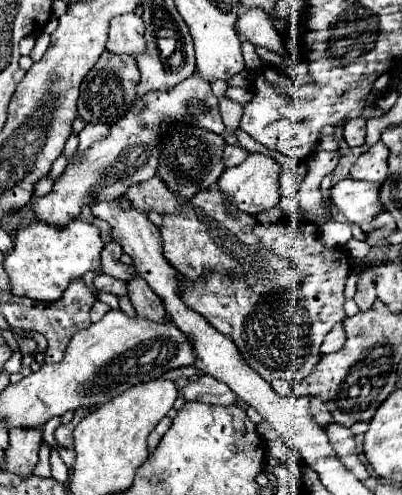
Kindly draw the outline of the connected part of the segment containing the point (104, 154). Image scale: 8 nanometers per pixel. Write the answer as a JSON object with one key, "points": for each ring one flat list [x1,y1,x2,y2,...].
{"points":[[194,71,192,77,178,83,176,87,142,95,140,101,120,121,110,125,110,133,106,139,94,143,84,153,84,159,78,165,66,167,66,171,56,179,50,195,34,197,36,217,50,225,66,225,70,219,78,217,82,207,92,205,94,201,118,199,124,195,128,185,154,177,158,171,164,133,166,127,172,123,190,123,218,135,224,133,218,99,212,93,210,83,198,71]]}

